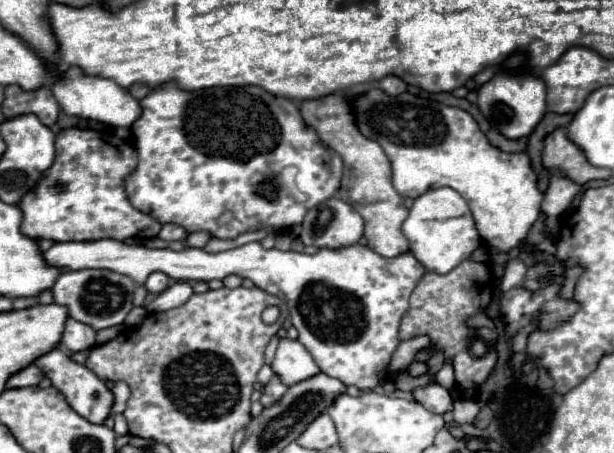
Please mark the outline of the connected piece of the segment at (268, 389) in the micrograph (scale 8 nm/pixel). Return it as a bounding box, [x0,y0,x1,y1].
[260,375,288,407]

